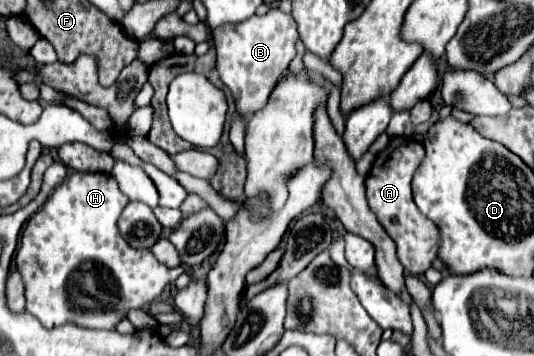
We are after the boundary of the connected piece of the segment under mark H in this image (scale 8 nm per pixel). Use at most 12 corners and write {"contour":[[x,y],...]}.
{"contour":[[72,171],[16,267],[46,327],[114,329],[184,267],[132,249],[128,197]]}

